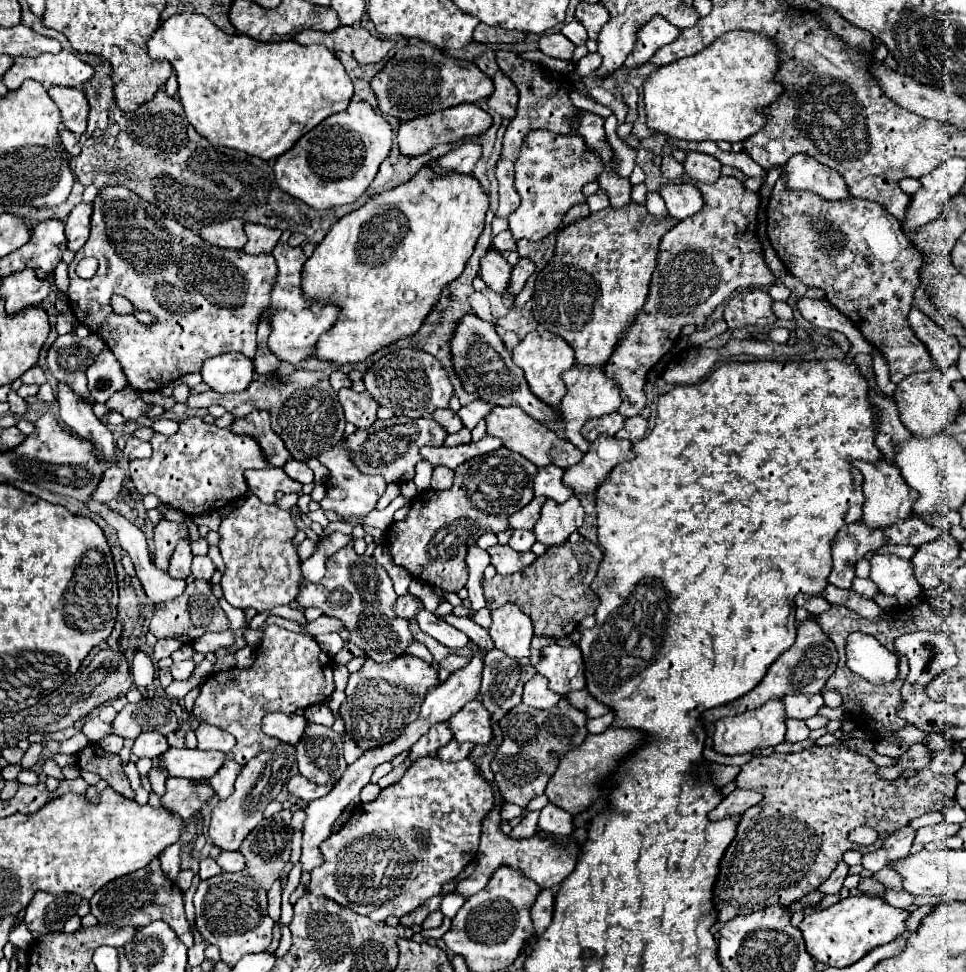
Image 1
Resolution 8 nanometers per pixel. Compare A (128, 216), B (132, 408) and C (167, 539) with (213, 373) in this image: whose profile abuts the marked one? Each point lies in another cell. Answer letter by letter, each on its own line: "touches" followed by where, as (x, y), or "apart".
A: touches (225, 353)
B: apart
C: apart

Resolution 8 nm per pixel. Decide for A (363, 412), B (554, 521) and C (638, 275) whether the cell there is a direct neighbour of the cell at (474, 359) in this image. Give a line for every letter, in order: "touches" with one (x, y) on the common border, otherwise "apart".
A: apart
B: apart
C: apart

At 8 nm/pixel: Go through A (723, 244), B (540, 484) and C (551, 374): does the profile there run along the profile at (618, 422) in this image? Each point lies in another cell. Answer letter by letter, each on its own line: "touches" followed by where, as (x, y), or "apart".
A: touches (621, 414)
B: apart
C: apart

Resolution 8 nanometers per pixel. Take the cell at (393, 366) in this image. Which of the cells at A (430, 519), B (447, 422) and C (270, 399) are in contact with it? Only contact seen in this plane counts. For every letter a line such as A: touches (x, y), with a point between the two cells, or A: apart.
A: apart
B: touches (437, 409)
C: apart

